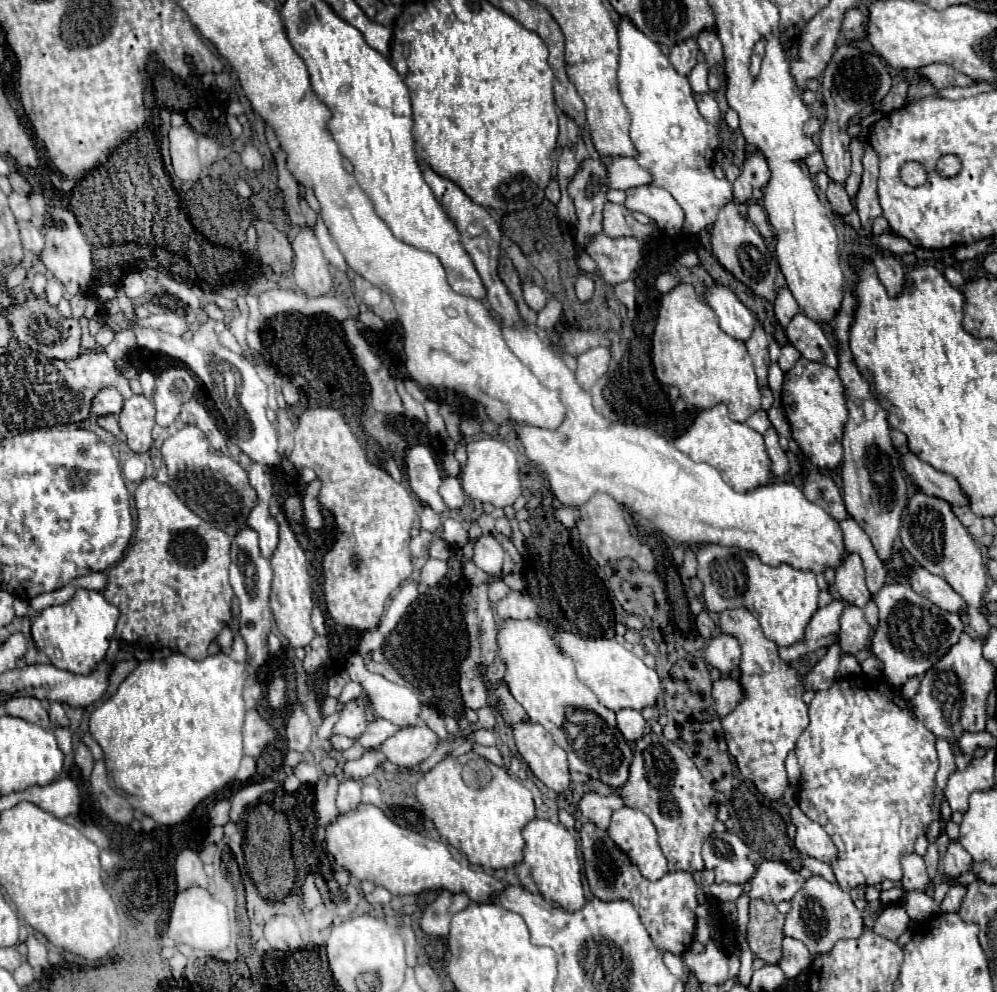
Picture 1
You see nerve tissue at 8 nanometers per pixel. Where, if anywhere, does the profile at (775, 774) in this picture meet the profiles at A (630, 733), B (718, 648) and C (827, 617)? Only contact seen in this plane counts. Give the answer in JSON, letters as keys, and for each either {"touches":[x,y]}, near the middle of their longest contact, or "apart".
{"A":"apart","B":{"touches":[738,644]},"C":{"touches":[783,659]}}

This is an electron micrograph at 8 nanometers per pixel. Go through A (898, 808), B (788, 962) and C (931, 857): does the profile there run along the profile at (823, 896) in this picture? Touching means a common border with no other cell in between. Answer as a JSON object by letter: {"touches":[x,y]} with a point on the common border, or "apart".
{"A":{"touches":[841,887]},"B":{"touches":[803,945]},"C":"apart"}

